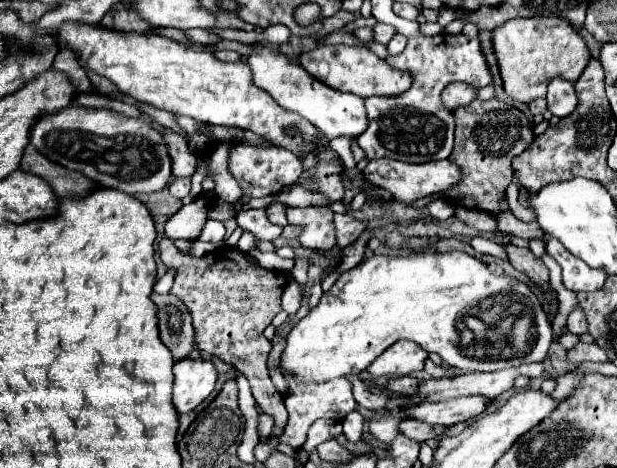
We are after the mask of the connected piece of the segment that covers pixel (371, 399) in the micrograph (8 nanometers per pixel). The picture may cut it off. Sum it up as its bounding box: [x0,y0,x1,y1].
[347,375,387,411]

